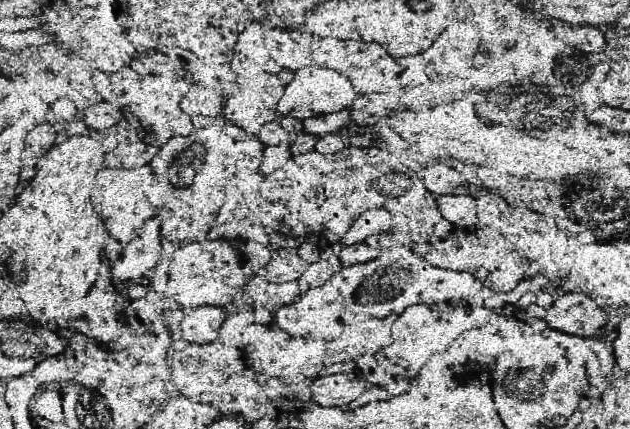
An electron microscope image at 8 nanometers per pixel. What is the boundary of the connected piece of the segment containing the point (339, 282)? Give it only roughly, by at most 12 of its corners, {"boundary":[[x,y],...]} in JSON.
{"boundary":[[409,246],[339,268],[275,312],[293,338],[329,342],[355,312],[467,300],[481,282]]}

